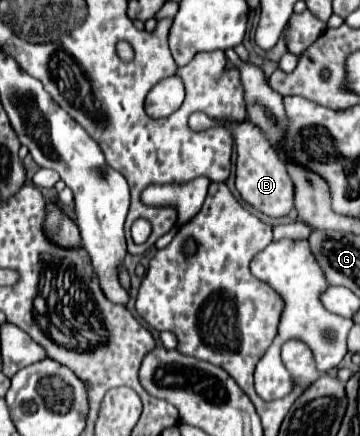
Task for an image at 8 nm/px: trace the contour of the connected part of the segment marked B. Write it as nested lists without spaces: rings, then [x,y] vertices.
[[[243,120],[243,122],[229,122],[227,130],[231,132],[237,148],[237,162],[235,162],[235,172],[237,172],[237,190],[245,202],[249,202],[255,210],[267,214],[267,216],[285,216],[293,210],[293,182],[277,156],[277,152],[269,146],[267,138],[263,132]]]

